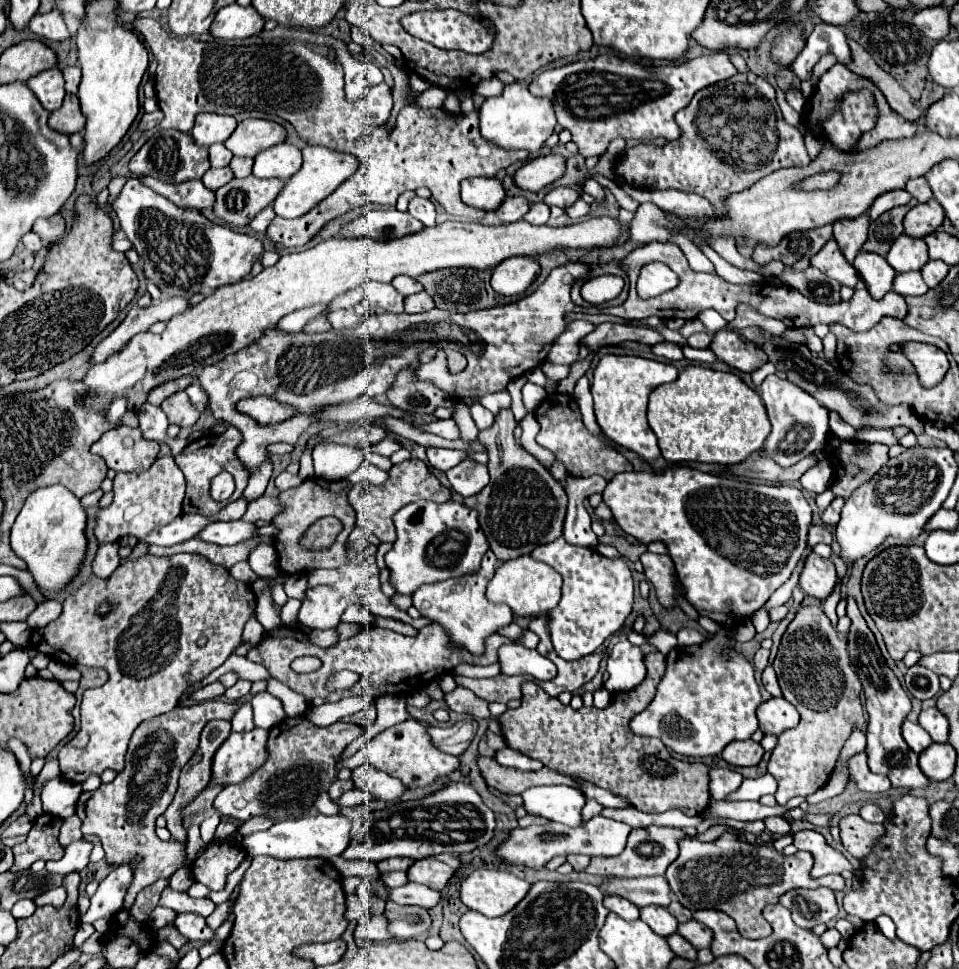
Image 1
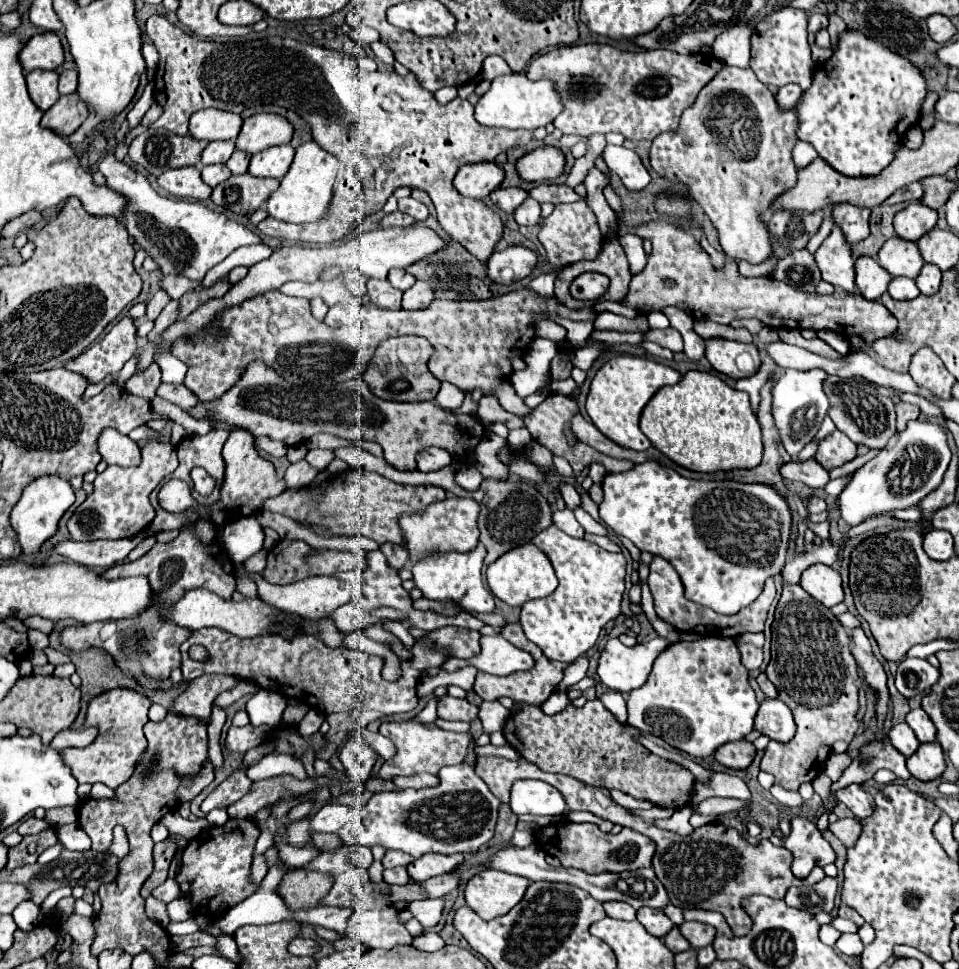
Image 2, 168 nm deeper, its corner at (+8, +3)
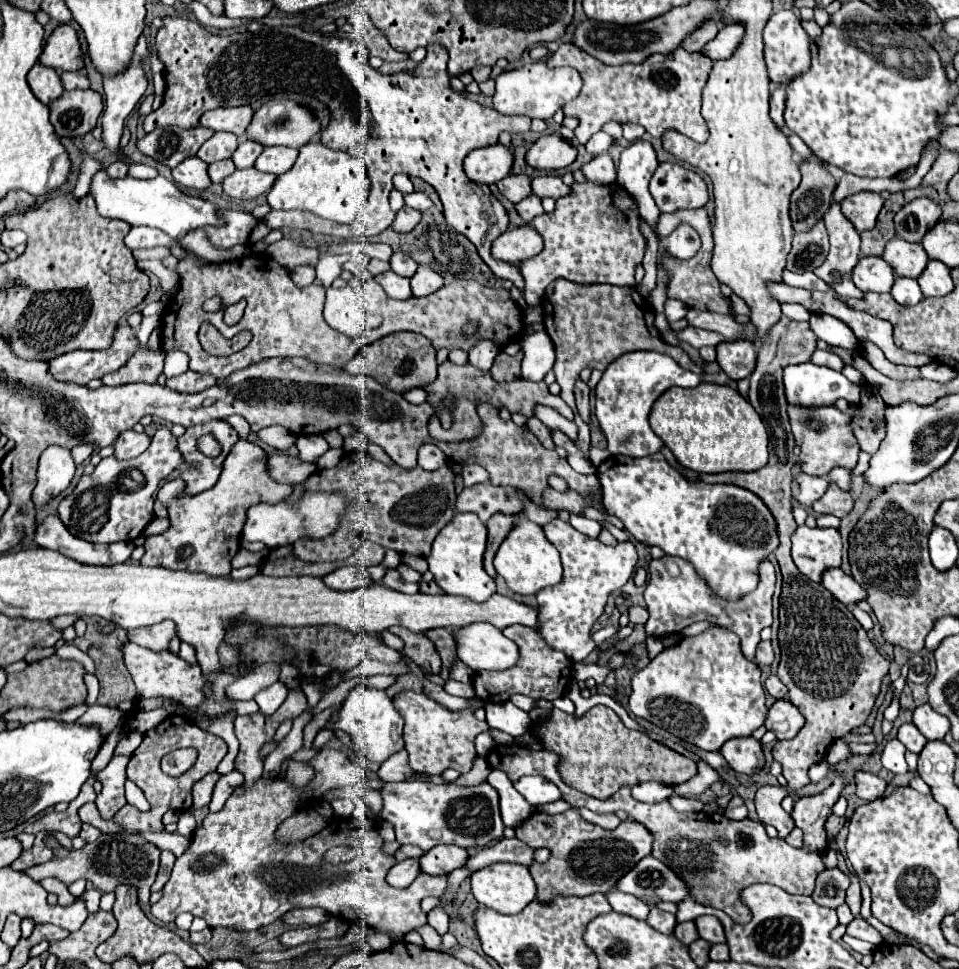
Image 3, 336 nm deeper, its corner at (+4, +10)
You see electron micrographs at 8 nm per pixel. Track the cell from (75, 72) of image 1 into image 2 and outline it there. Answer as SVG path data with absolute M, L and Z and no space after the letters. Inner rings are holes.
M74 69L62 71L62 73L60 73L60 85L58 85L60 95L76 93L76 89L78 89L78 73L76 73Z

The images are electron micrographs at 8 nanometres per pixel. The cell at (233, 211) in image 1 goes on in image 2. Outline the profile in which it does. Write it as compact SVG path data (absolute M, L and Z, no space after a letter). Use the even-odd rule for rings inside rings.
M250 173L232 175L228 181L220 183L212 191L212 201L218 207L230 209L232 213L248 215L266 203L266 199L276 191L280 181L276 179L258 179Z

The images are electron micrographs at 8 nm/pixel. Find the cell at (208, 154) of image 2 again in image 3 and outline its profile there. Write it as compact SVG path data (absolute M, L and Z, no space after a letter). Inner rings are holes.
M216 132L208 142L202 144L202 148L198 150L198 158L212 164L216 160L226 160L230 158L238 148L238 138L234 134L228 132Z

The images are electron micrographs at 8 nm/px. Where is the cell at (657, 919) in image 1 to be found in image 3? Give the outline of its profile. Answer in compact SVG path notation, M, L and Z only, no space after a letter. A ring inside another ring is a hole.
M652 906L646 922L648 922L652 928L656 928L658 932L672 934L672 932L674 932L674 926L676 926L676 916L674 916L674 914L668 914L668 912L662 912L662 910L658 910L656 906Z

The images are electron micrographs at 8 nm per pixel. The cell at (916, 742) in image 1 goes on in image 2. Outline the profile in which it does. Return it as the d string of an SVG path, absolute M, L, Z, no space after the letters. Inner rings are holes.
M900 723L900 725L894 725L888 733L892 745L906 757L910 757L916 749L918 749L918 741L916 741L916 735L912 733L912 729L908 729L906 723Z

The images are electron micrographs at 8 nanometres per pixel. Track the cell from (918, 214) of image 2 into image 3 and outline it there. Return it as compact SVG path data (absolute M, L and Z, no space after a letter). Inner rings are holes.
M916 198L908 202L896 216L896 236L906 242L922 242L924 234L940 220L940 206L930 198Z

